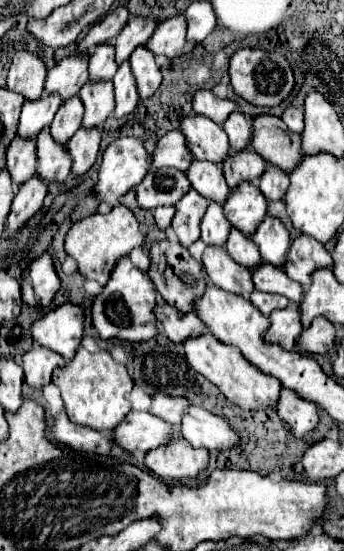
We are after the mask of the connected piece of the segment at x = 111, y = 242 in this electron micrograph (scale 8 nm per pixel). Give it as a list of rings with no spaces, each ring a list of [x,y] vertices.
[[[117,205],[109,213],[95,213],[79,223],[75,223],[65,239],[65,251],[79,263],[79,273],[87,279],[105,285],[117,261],[131,253],[131,249],[141,247],[145,243],[145,231],[135,215],[125,207]]]

